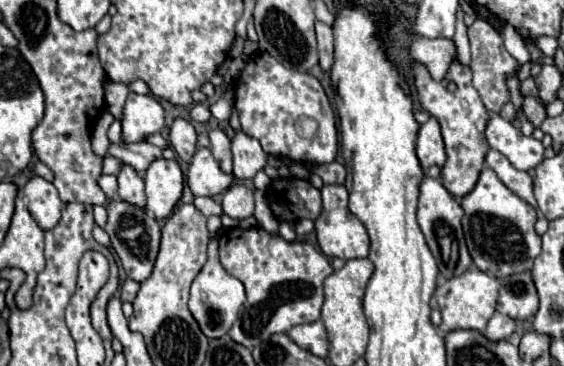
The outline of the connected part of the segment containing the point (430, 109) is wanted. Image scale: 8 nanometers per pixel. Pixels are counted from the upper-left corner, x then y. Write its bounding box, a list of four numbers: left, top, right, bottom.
[412,61,490,199]

